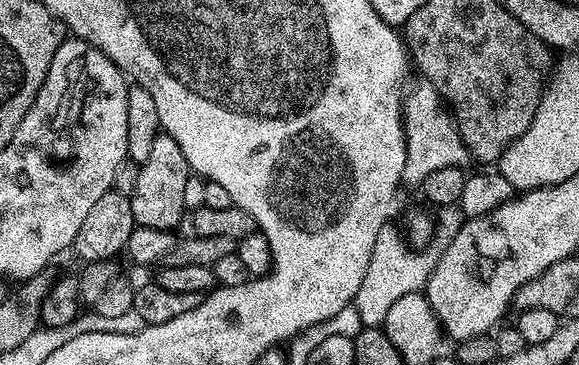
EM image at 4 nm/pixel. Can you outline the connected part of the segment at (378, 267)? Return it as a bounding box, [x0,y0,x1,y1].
[354,207,462,327]

